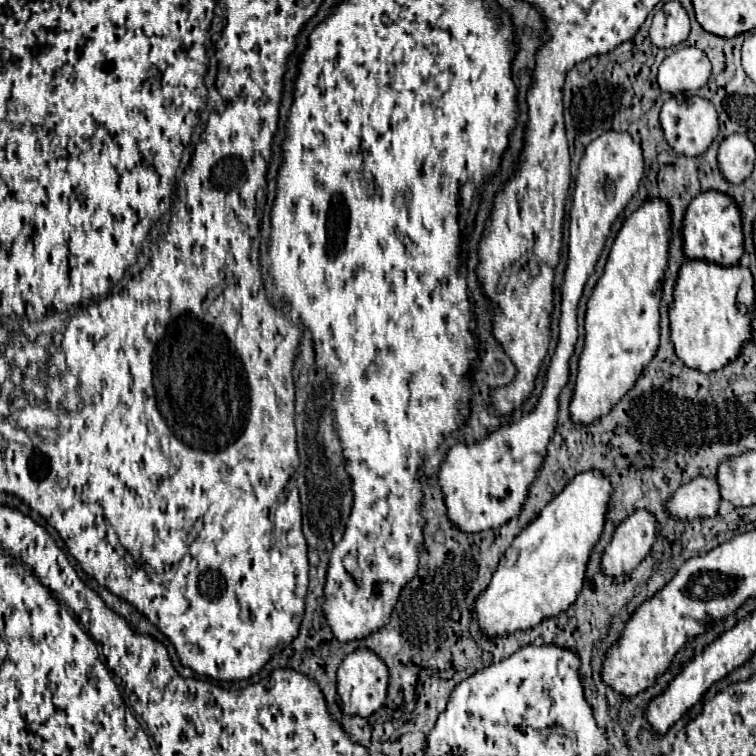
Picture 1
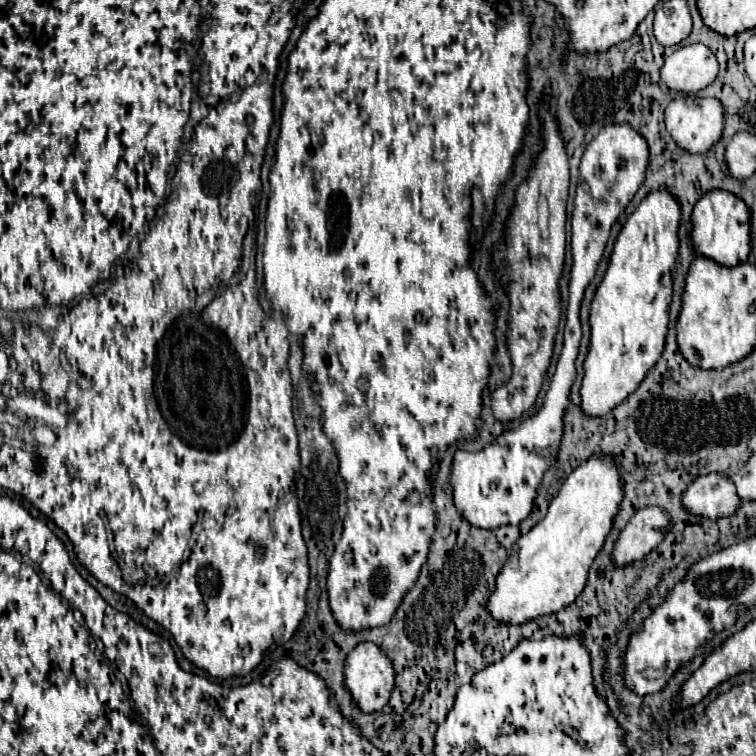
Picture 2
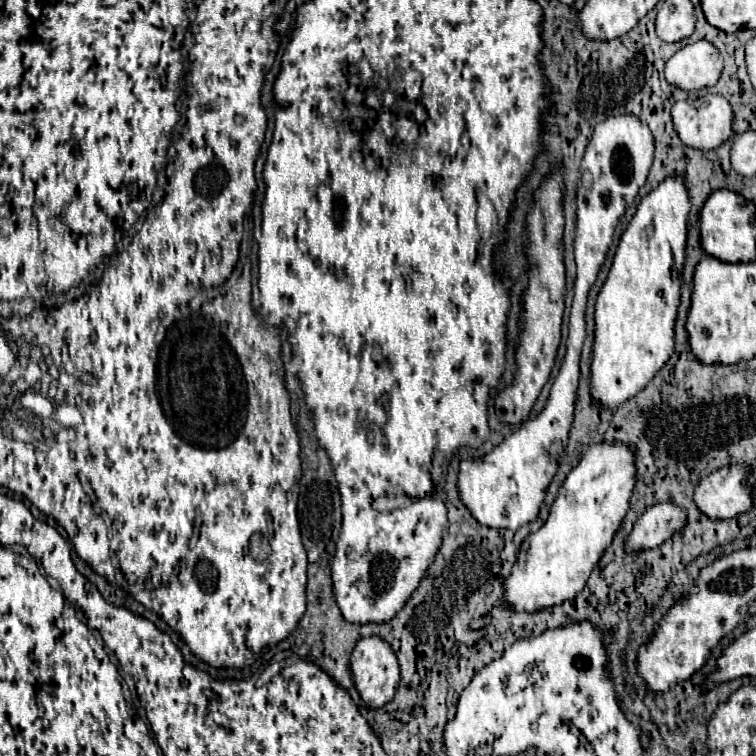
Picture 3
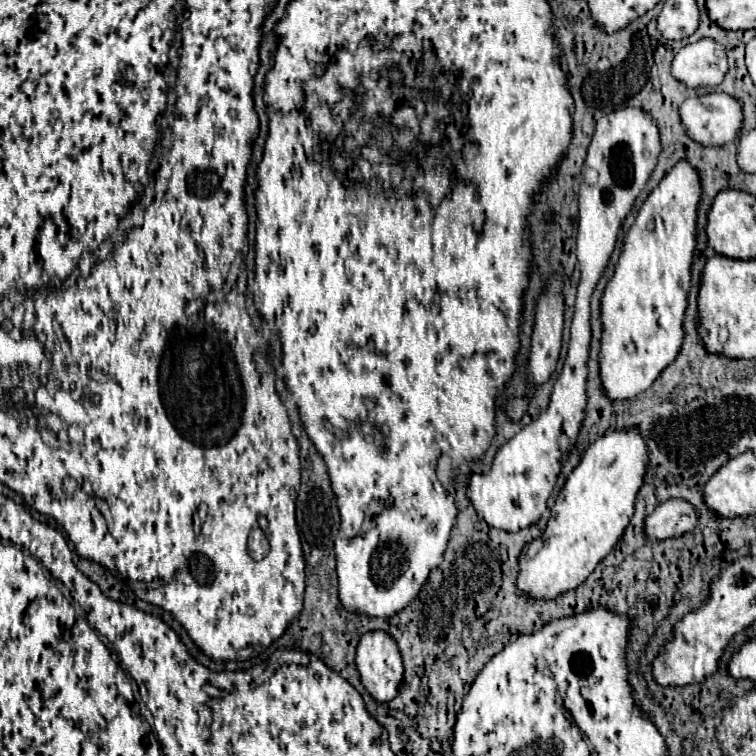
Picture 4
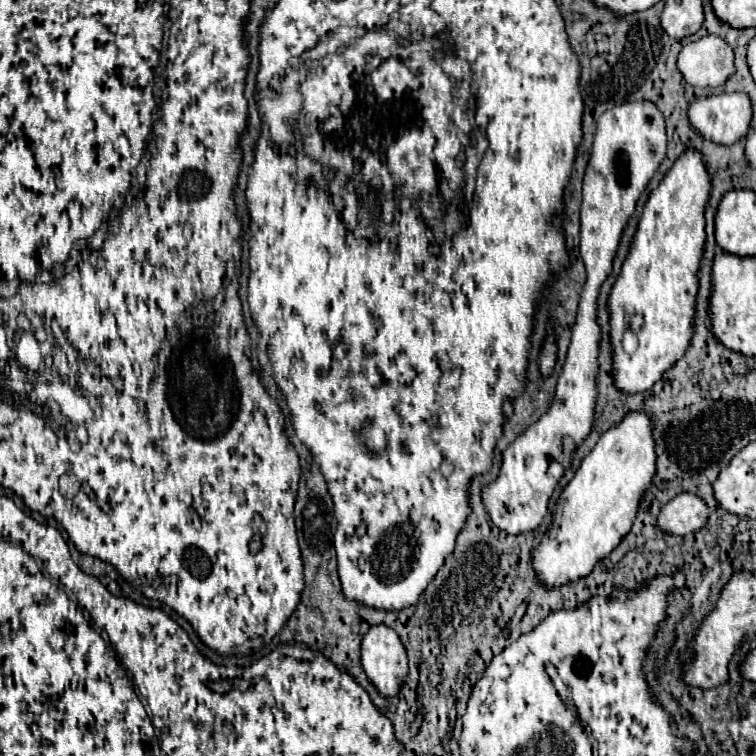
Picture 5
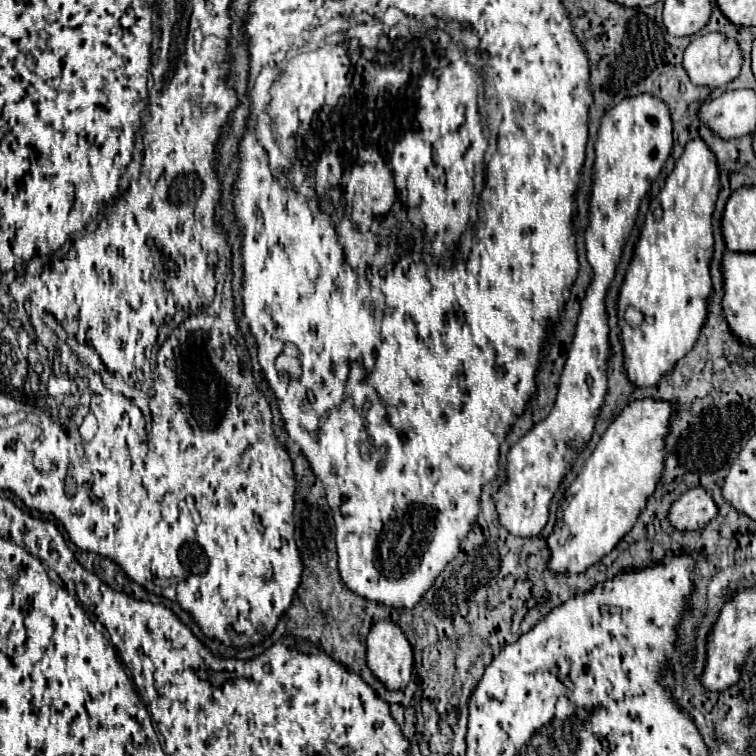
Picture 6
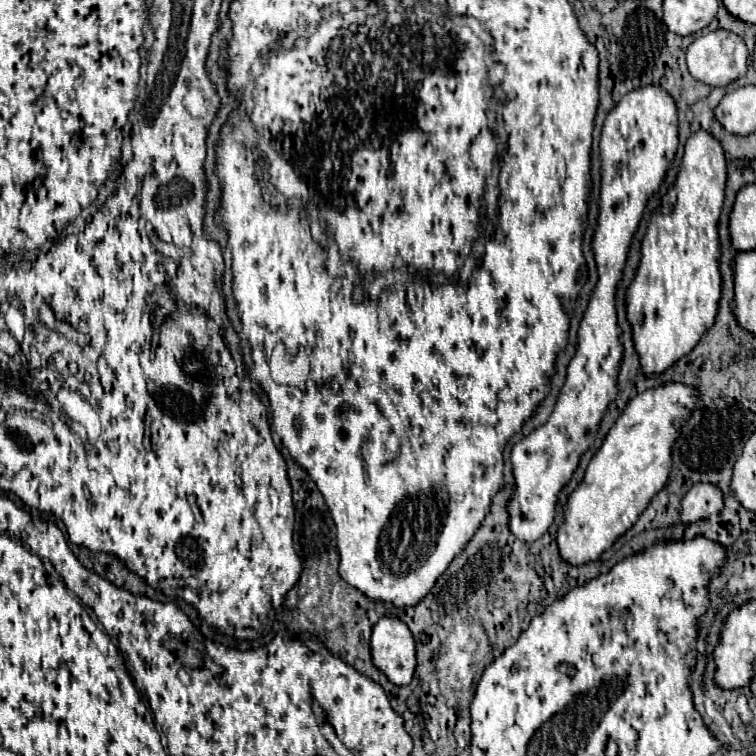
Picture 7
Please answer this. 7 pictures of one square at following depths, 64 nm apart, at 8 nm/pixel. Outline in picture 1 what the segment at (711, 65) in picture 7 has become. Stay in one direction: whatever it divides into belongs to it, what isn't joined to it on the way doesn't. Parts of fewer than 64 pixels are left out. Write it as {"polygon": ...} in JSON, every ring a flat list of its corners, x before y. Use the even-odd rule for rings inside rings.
{"polygon":[[682,46,668,54,658,68,656,82,662,92,692,92,702,88,710,78,710,62,706,54,692,46]]}

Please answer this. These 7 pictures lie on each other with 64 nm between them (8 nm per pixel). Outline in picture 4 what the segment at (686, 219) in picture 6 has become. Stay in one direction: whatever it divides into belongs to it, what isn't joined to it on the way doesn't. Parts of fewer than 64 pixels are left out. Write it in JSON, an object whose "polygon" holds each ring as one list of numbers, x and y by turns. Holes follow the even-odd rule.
{"polygon":[[678,162,664,180,650,192,642,208,636,214,632,228,626,234,614,276,610,278,600,300,600,382,604,394,610,400,630,400,652,386,658,374,676,358,684,330,682,316,688,304,690,290,690,264,696,244,696,208,700,200,698,172,688,162],[628,344,634,344,634,352,628,352]]}

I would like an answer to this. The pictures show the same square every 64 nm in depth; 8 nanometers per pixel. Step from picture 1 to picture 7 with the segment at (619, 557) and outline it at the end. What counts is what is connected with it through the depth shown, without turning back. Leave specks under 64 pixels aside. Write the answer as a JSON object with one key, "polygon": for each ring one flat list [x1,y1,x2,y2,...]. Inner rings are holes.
{"polygon":[[694,484,680,502,680,524,706,520,722,510,722,492,714,484]]}

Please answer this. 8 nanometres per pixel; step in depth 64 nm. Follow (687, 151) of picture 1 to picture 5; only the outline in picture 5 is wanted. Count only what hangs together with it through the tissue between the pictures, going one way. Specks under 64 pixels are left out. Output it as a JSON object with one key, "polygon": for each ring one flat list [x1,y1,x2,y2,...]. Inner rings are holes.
{"polygon":[[714,94,688,106,692,128,716,144,734,144,750,130,750,98,746,94]]}

